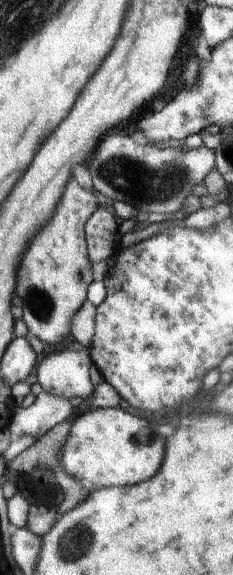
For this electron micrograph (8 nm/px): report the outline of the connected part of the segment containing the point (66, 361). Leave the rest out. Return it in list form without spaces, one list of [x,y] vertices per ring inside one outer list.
[[[87,349],[53,352],[39,363],[37,381],[48,394],[85,402],[94,393],[89,374],[93,364]]]

